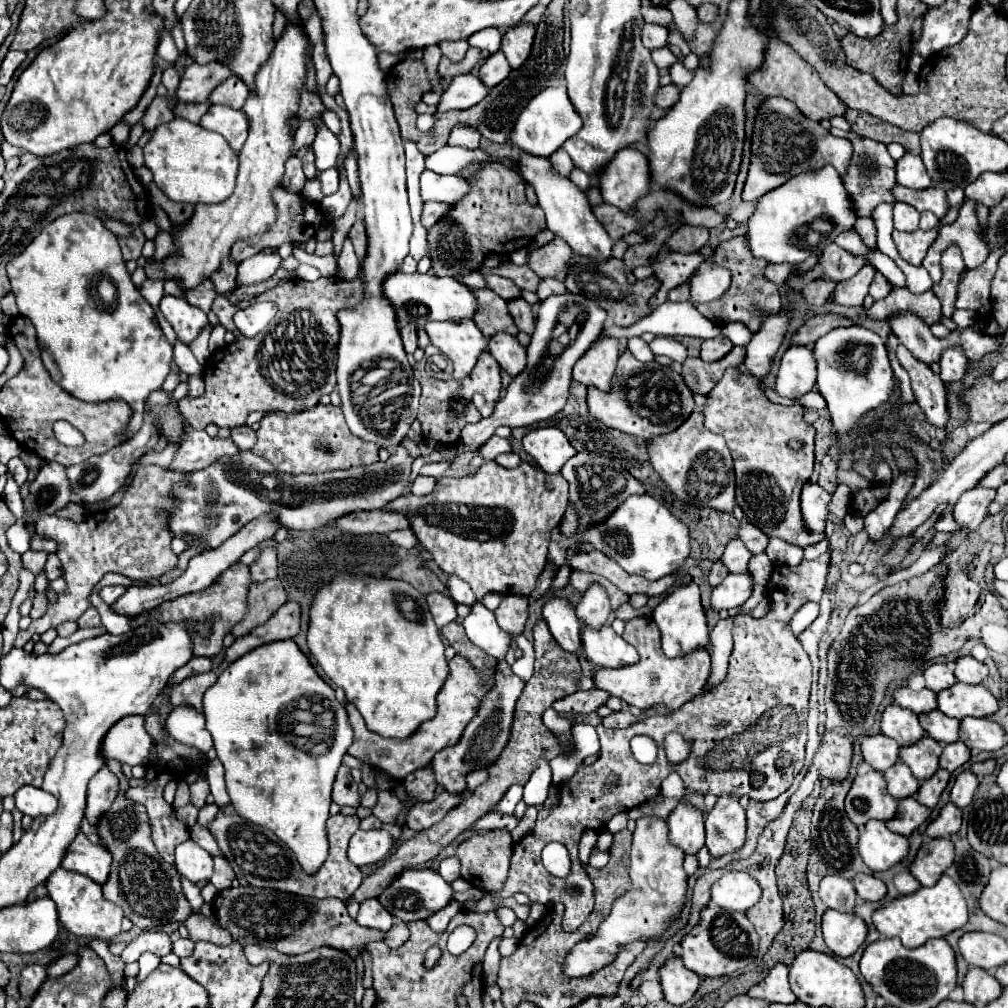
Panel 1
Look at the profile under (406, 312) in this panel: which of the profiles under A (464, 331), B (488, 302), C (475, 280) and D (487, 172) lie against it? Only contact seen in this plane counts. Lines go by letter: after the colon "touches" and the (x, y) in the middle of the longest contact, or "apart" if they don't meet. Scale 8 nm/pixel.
A: touches (448, 320)
B: touches (477, 303)
C: touches (464, 283)
D: touches (445, 276)

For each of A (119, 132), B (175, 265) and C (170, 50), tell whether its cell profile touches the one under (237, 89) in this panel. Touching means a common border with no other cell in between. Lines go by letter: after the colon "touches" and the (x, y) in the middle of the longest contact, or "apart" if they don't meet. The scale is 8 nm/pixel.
A: apart
B: touches (245, 100)
C: apart

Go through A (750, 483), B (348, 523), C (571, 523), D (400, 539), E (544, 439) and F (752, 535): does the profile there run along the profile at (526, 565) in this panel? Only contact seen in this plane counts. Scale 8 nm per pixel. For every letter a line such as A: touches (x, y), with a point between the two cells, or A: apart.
A: apart
B: touches (402, 514)
C: touches (563, 514)
D: touches (414, 534)
E: touches (546, 471)
F: apart

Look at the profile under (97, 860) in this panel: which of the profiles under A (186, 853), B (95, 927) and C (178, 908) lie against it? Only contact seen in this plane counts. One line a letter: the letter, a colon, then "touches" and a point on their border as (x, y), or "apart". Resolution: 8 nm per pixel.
A: apart
B: touches (82, 874)
C: touches (111, 862)

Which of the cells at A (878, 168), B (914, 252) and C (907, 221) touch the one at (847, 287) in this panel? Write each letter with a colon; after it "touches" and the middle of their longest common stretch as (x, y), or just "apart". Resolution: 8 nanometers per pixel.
A: apart
B: apart
C: apart

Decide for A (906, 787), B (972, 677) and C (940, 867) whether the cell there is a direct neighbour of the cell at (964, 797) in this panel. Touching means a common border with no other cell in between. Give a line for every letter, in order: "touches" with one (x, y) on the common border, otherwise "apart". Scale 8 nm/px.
A: apart
B: apart
C: apart

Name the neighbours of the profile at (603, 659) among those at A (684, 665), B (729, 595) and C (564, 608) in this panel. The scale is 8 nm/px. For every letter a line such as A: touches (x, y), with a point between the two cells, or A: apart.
A: touches (624, 665)
B: apart
C: touches (581, 638)

